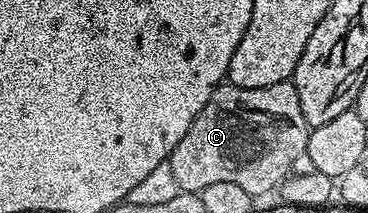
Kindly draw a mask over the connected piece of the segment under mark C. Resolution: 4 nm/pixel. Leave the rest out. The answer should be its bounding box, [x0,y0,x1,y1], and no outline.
[170,81,308,197]

